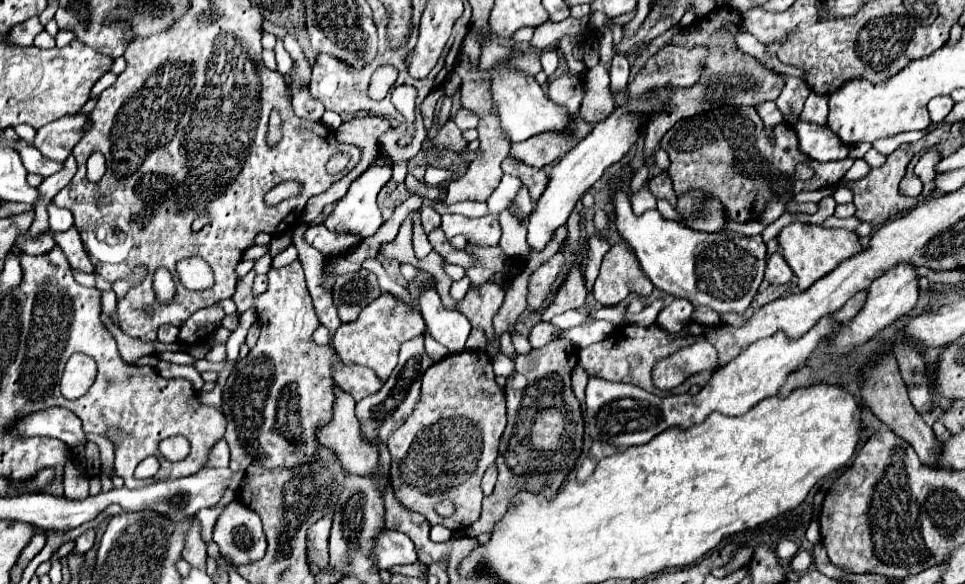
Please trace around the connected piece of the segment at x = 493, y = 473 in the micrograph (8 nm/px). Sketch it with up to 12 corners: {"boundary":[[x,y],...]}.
{"boundary":[[496,464],[486,470],[482,490],[486,496],[492,494],[496,484]]}

